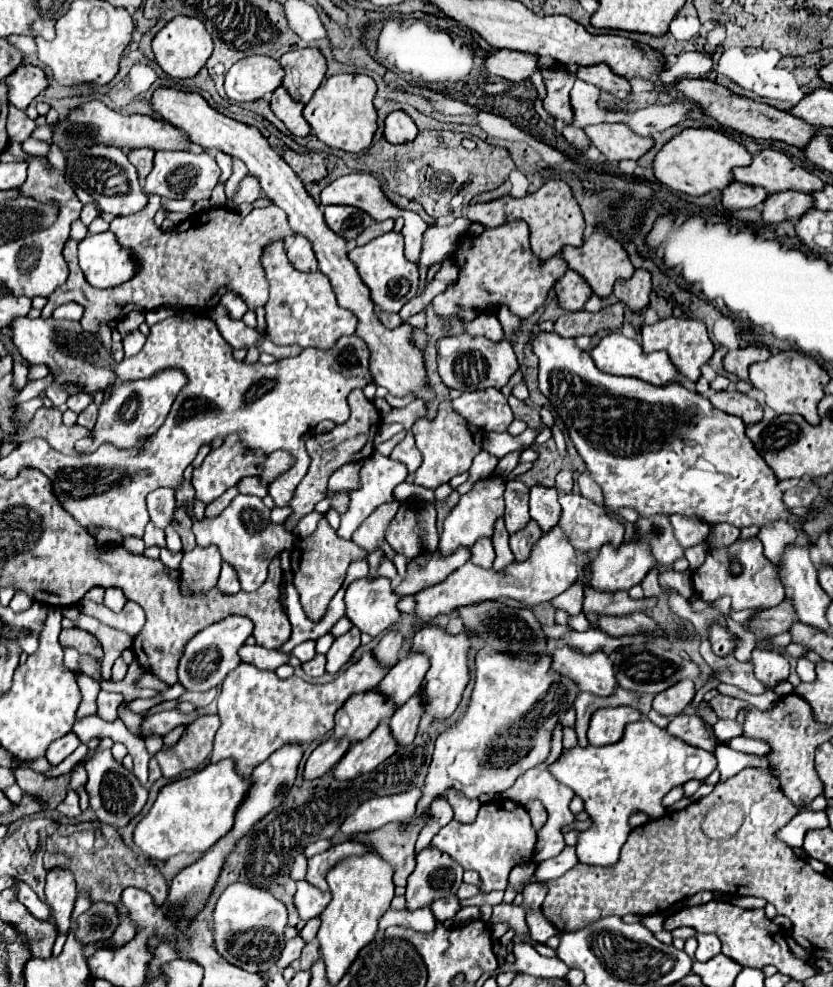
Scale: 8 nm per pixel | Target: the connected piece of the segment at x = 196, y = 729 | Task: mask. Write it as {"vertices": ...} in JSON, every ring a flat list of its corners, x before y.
{"vertices":[[216,714,200,716,194,724,184,730,178,744,170,750,160,750,156,760,160,762,164,778,176,778,186,770,196,770,212,752,212,740,220,728,220,718]]}

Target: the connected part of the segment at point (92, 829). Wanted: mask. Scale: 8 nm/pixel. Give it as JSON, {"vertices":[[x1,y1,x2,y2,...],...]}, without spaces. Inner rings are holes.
{"vertices":[[98,820,94,822,80,822,80,824,60,824,58,830,46,840,46,852,44,852,44,868,70,868,78,882,78,890,86,890,92,896,92,902,110,902,118,906,120,912,120,924,116,928,116,936,110,938,114,944,126,944,134,938,136,928,130,924,130,918,126,916,126,908,120,900,120,892,128,886,140,888,148,894,152,894,154,904,162,904,166,900,168,884,160,870,148,862,138,862,136,854,122,842,122,836,114,826,102,824],[112,884,112,888,110,888]]}

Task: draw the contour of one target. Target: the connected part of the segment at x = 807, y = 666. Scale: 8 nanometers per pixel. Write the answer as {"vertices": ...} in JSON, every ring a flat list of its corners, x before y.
{"vertices":[[804,656,802,658,798,658,798,666,796,666,796,672,798,672,798,676,800,676,800,680,802,682,812,682,814,678,816,678,816,664,814,662,810,662,810,660,806,660]]}

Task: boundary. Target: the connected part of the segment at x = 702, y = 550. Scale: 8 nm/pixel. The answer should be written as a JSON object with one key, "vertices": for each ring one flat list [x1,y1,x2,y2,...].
{"vertices":[[698,544,694,548,688,548,684,552,684,558,690,562,690,572,694,572,698,566,702,566,702,560,706,558,706,552,708,552,708,544]]}

